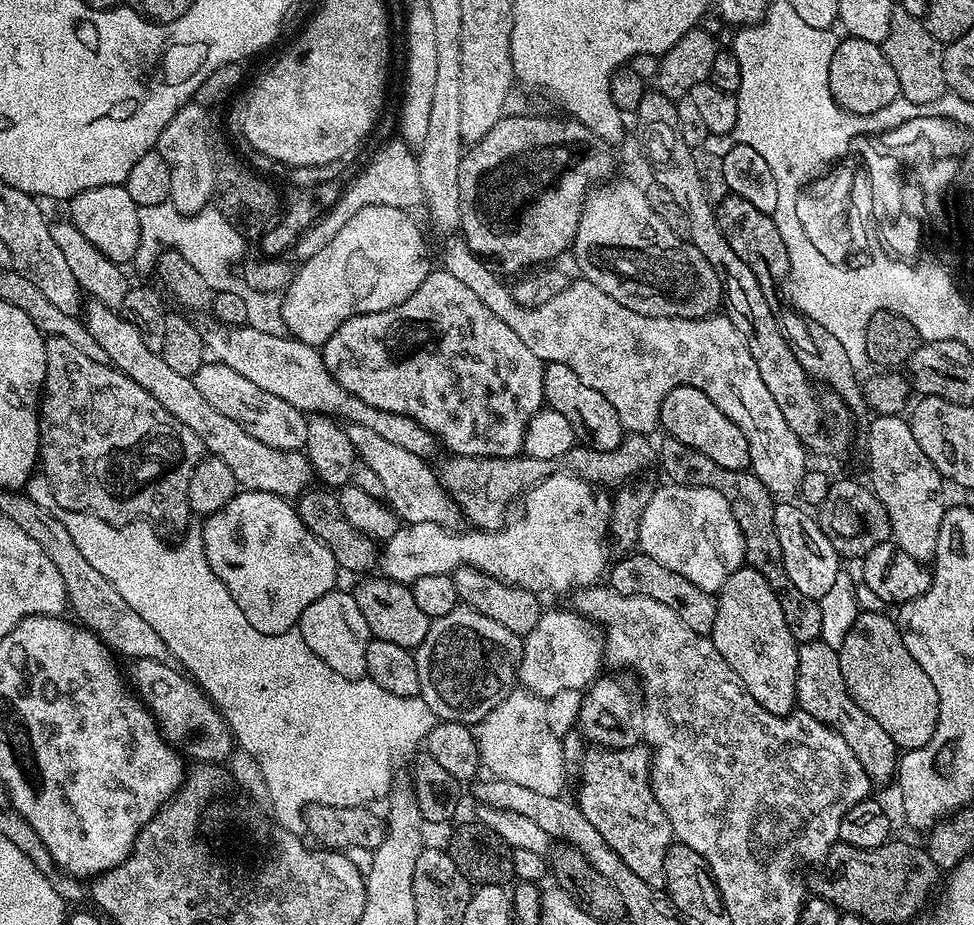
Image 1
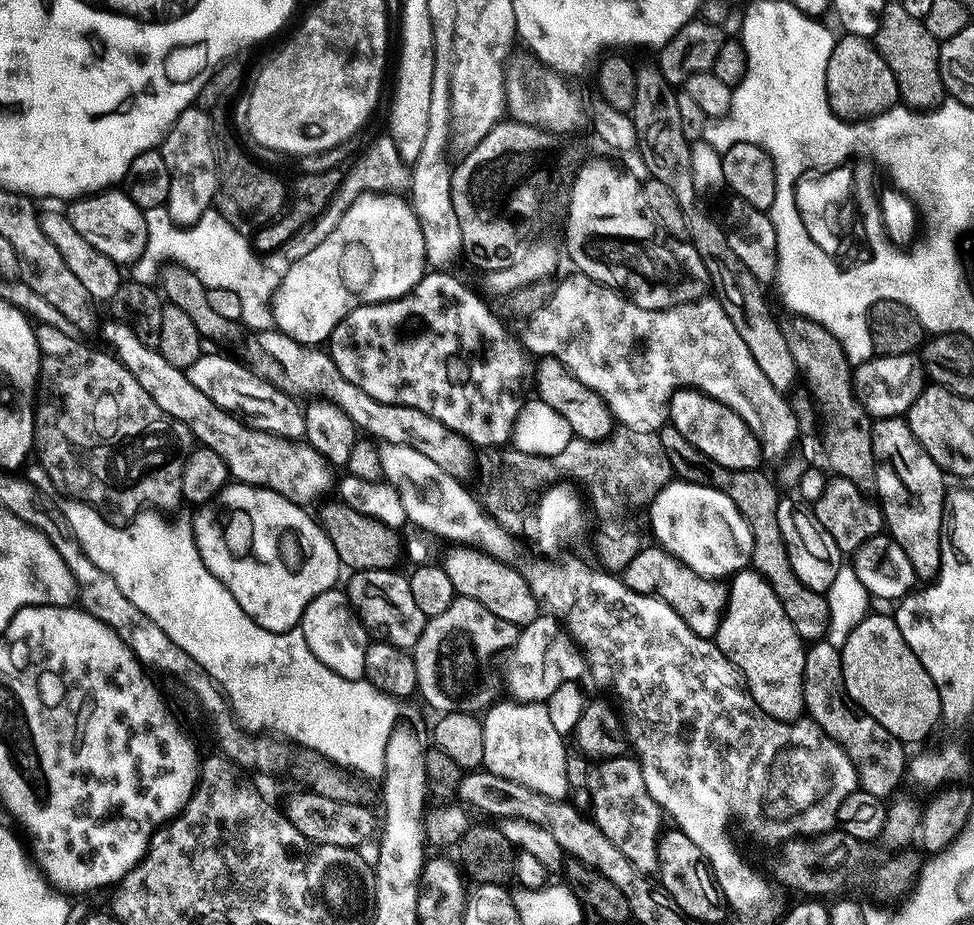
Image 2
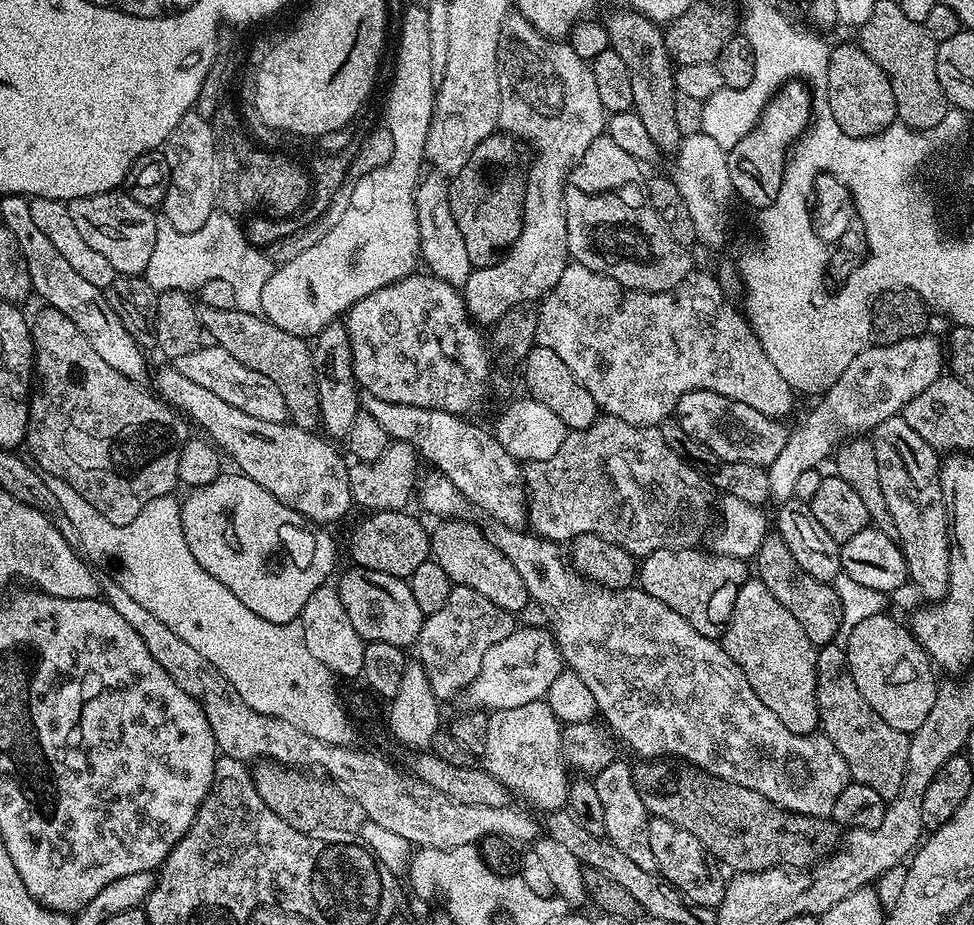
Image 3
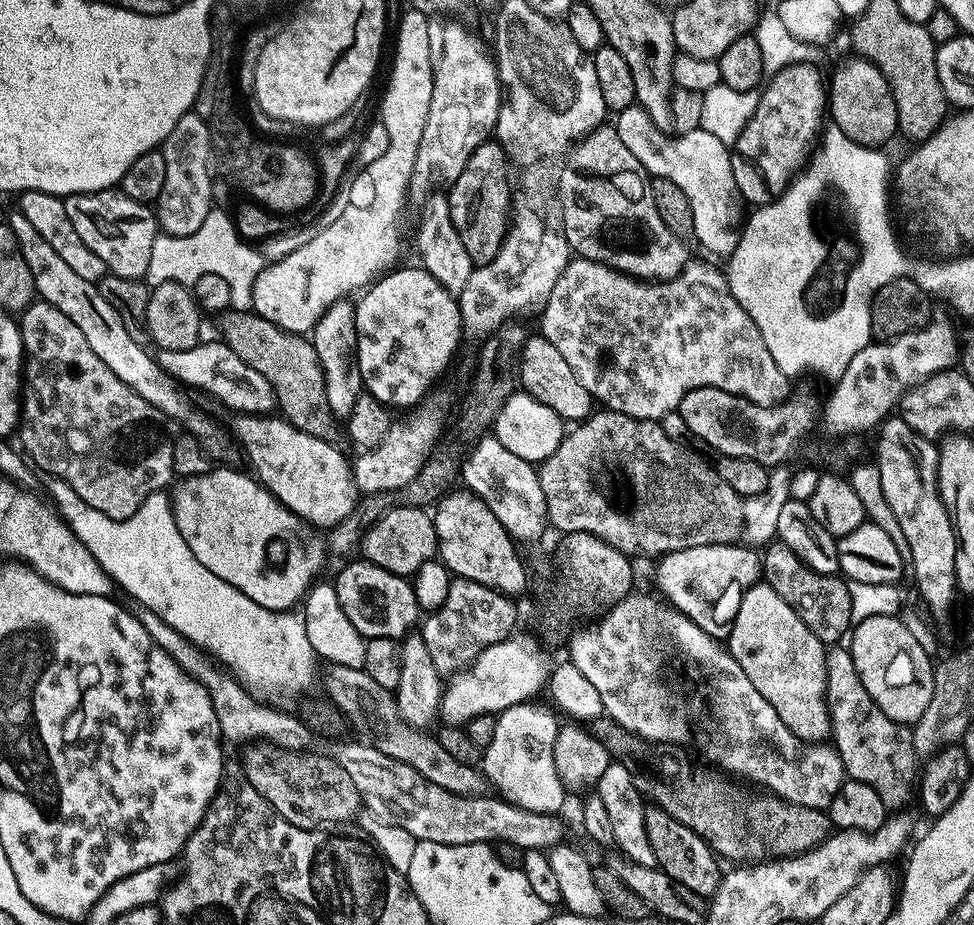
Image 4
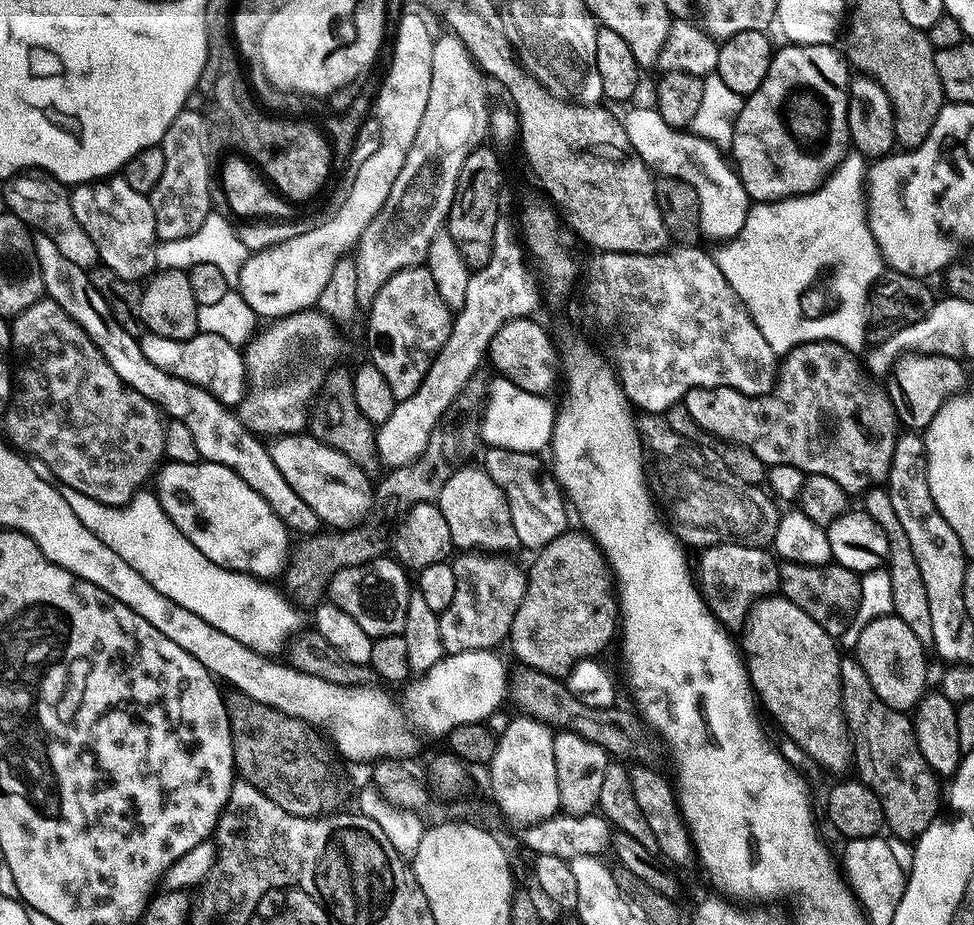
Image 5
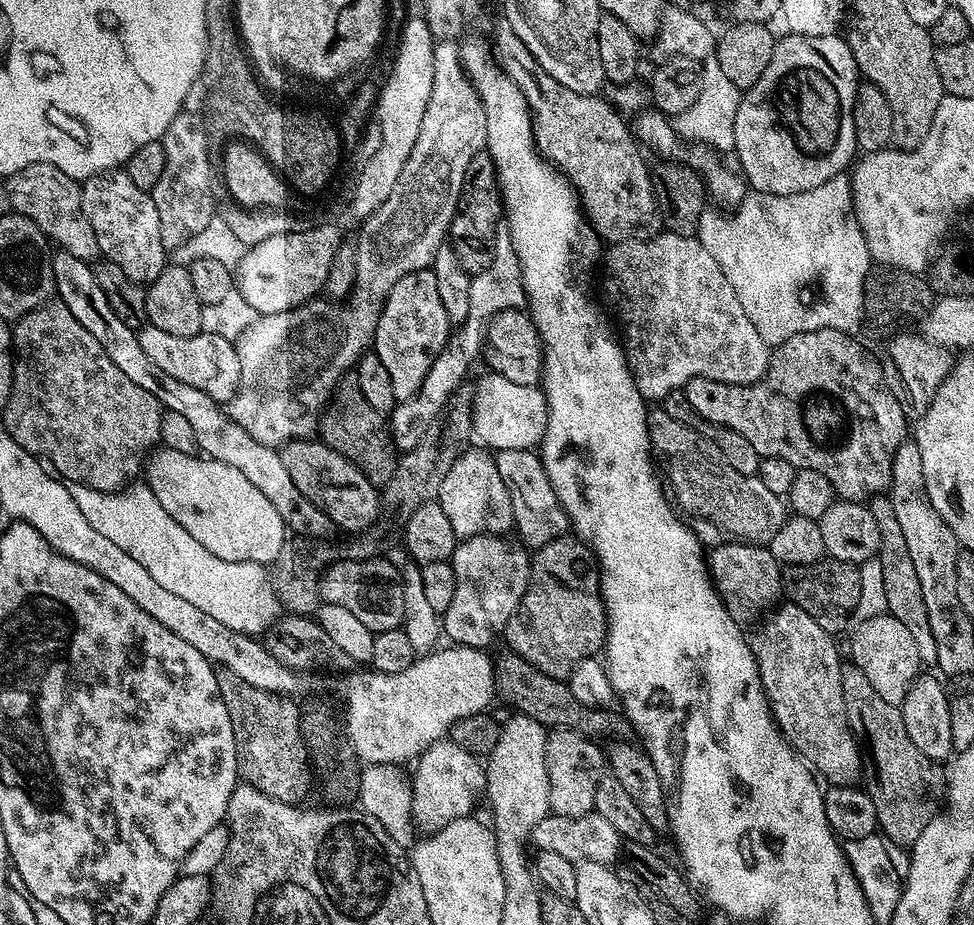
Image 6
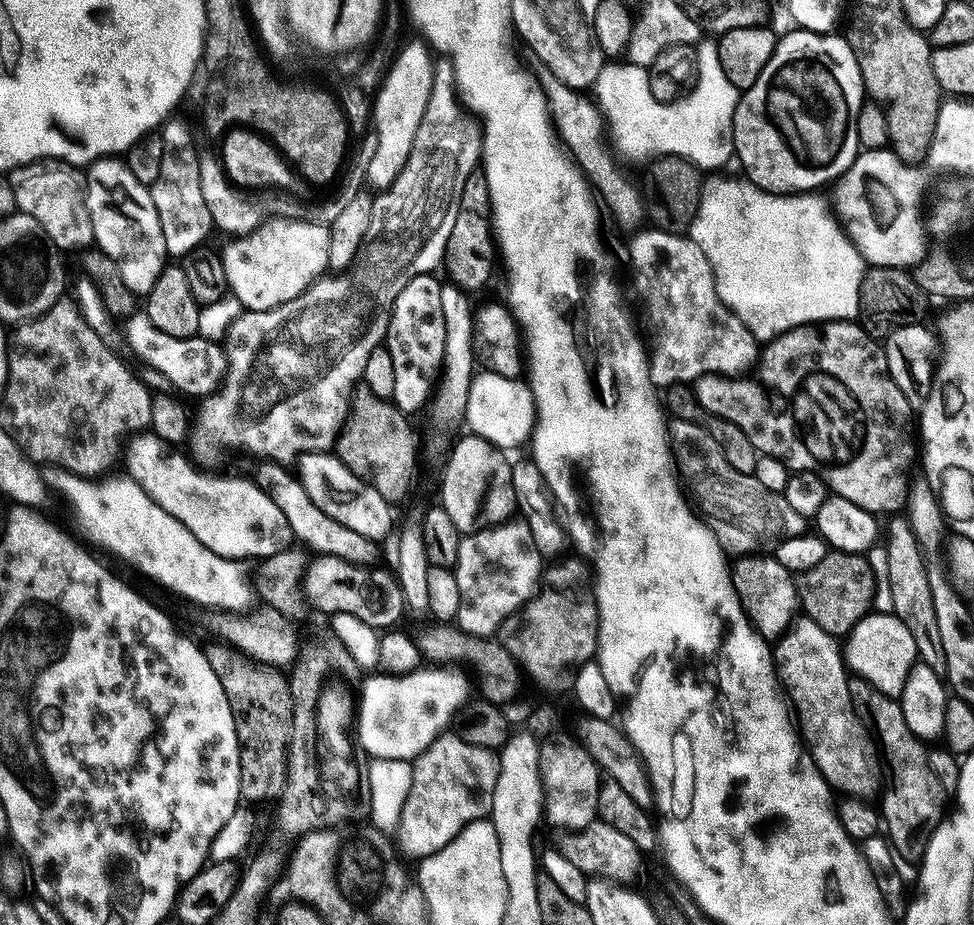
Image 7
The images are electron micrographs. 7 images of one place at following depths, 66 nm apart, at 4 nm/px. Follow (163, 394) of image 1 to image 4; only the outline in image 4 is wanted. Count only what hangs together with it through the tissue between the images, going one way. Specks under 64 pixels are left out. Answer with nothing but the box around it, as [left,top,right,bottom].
[234,414,358,530]

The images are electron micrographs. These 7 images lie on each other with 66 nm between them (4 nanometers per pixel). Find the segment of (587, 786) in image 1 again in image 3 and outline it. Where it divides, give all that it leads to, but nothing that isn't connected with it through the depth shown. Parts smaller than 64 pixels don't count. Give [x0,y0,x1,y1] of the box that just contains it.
[594,758,656,872]

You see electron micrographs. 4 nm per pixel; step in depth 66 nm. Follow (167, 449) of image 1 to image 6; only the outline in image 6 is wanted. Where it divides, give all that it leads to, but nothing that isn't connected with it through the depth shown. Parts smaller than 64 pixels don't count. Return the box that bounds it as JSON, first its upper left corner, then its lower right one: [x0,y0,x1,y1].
[2,302,162,492]

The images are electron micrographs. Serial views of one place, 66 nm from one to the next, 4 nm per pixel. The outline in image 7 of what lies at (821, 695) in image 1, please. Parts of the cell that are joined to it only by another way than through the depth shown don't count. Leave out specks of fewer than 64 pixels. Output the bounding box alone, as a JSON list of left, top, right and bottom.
[848,678,958,862]

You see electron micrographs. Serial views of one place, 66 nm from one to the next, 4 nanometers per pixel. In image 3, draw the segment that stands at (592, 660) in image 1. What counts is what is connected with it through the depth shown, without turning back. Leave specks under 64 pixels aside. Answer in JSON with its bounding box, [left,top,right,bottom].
[466,626,563,712]

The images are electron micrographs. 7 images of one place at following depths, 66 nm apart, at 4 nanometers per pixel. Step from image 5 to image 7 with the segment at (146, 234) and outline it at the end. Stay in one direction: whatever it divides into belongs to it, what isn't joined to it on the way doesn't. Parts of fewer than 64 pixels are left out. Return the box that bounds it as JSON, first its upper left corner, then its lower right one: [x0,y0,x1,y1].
[84,156,169,293]

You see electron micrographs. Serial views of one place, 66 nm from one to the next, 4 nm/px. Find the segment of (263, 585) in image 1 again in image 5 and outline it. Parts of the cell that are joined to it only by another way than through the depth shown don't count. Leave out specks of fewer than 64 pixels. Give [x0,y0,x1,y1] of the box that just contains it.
[154,460,290,582]

